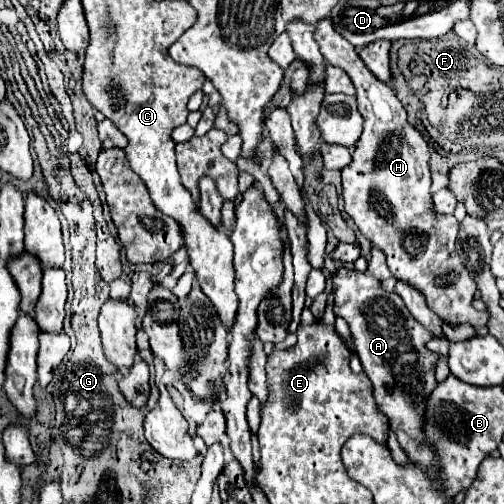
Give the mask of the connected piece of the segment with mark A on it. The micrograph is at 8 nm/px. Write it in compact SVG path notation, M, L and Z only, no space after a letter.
M342 266L336 270L336 274L330 276L330 284L334 288L334 314L344 318L350 326L354 352L358 354L362 368L374 386L374 400L378 408L390 418L390 426L396 432L398 442L408 458L430 468L436 464L436 454L422 440L422 416L426 398L436 386L434 366L438 354L426 348L426 342L432 340L432 336L422 330L398 294L386 292L380 280L368 276L366 272Z

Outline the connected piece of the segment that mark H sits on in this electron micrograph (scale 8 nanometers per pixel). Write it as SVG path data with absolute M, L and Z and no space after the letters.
M324 18L316 24L314 34L322 56L328 60L328 64L342 68L350 80L356 86L356 98L358 98L358 110L364 116L364 132L360 140L356 142L356 150L352 152L352 162L342 168L342 198L344 198L344 210L350 214L358 230L372 242L372 246L380 248L386 254L388 268L392 276L396 276L402 282L410 282L412 286L418 286L422 290L426 304L432 312L438 314L448 324L472 324L476 330L476 336L488 334L488 312L478 312L472 306L476 282L470 278L468 270L462 266L458 254L456 254L456 238L458 238L458 220L450 214L434 214L434 202L430 194L430 150L422 134L408 124L406 110L394 90L378 82L374 74L366 68L366 64L356 54L356 48L350 46L332 26L330 18Z

